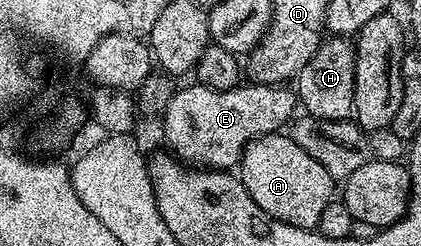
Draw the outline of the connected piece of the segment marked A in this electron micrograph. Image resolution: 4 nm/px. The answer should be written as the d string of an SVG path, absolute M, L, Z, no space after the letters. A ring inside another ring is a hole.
M274 133L253 139L241 154L239 178L247 193L273 219L296 227L316 228L323 209L334 202L335 181L315 157L299 149L288 134Z

